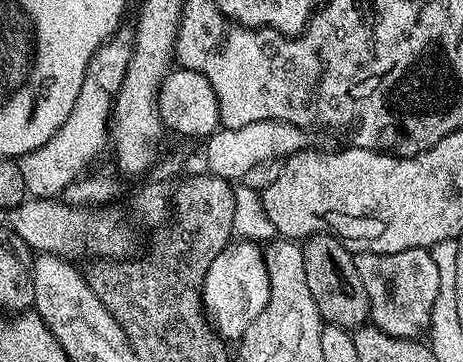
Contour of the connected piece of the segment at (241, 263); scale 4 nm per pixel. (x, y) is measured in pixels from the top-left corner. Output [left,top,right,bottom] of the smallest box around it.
[201,240,269,341]

